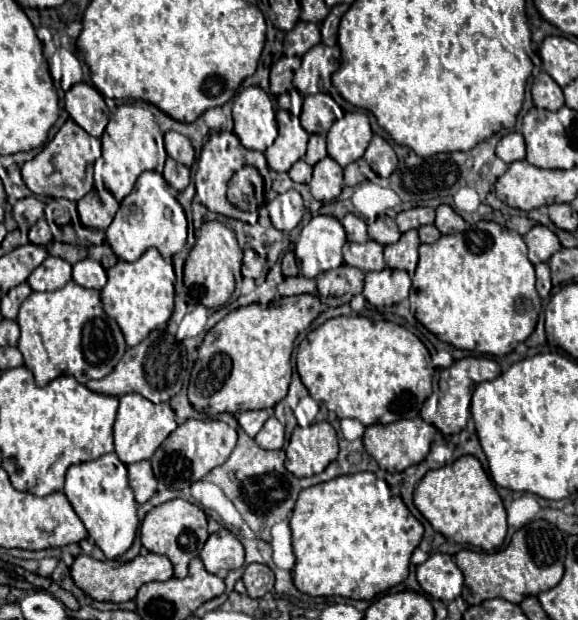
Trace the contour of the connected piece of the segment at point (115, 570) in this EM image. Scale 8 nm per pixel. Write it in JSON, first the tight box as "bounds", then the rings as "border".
{"bounds":[70,553,172,603],"border":[[[146,553],[146,555],[138,555],[132,561],[124,563],[124,561],[96,561],[88,555],[78,555],[70,567],[70,575],[76,583],[76,587],[80,587],[86,595],[90,595],[96,601],[112,601],[112,603],[122,603],[122,601],[130,601],[136,597],[138,589],[144,583],[150,581],[168,581],[172,579],[172,563],[168,557],[164,555],[156,555],[156,553]]]}

